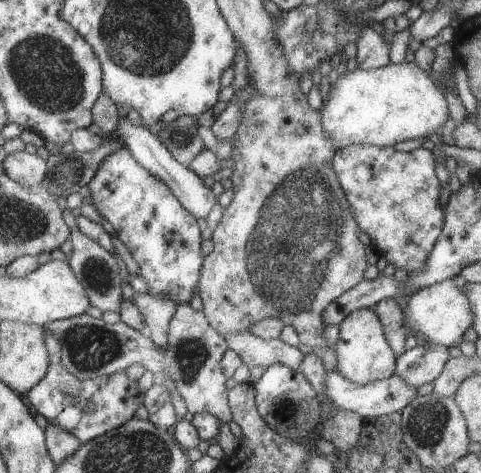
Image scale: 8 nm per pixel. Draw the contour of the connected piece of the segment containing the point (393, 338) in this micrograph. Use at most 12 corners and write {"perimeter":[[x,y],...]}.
{"perimeter":[[393,298],[374,310],[383,324],[389,345],[399,357],[406,351],[410,332]]}

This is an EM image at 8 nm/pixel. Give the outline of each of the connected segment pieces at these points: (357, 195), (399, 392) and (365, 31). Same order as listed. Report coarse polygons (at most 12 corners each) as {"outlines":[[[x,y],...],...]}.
{"outlines":[[[430,144],[334,170],[379,257],[425,268],[445,212]],[[338,371],[329,399],[364,420],[400,413],[418,388],[396,374],[356,384]],[[370,26],[356,39],[360,69],[388,66],[390,45]]]}

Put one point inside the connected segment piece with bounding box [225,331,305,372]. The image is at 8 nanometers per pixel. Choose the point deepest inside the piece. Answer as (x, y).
(253, 350)

